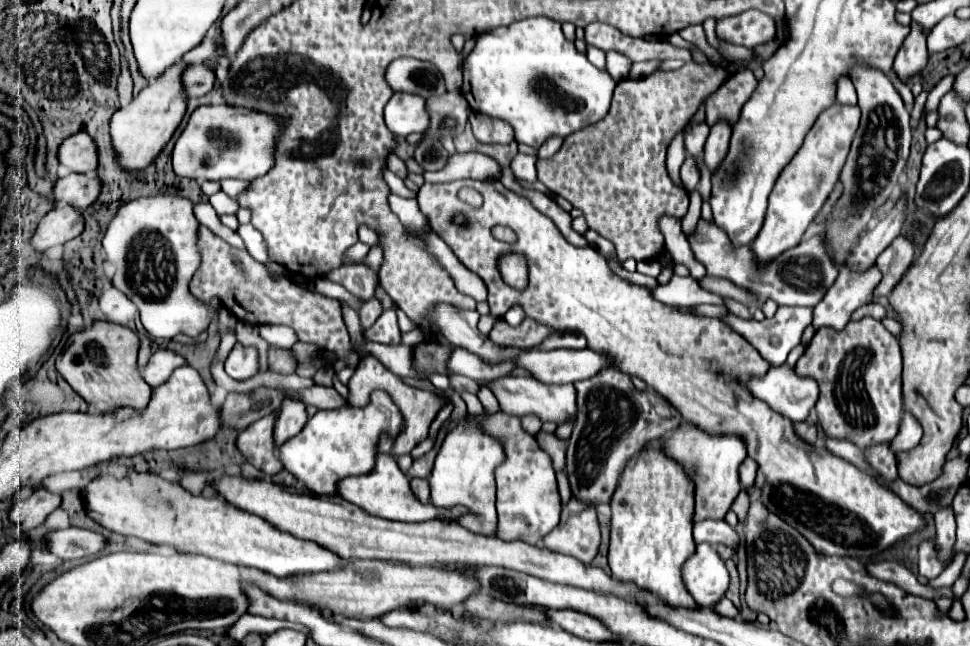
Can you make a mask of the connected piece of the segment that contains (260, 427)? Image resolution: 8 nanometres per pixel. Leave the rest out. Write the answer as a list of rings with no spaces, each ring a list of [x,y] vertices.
[[[266,415],[264,419],[258,419],[248,429],[244,429],[238,435],[236,447],[238,451],[252,463],[256,469],[260,469],[264,475],[274,475],[282,469],[280,459],[276,459],[274,451],[274,439],[272,439],[272,419],[276,415]]]

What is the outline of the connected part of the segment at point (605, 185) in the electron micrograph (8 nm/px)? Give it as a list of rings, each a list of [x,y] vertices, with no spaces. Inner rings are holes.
[[[686,63],[678,71],[654,71],[648,77],[640,79],[622,79],[614,89],[612,107],[608,113],[608,119],[602,119],[600,123],[586,127],[584,131],[578,131],[576,135],[570,135],[564,139],[560,151],[552,159],[538,159],[538,179],[556,195],[566,197],[572,207],[580,209],[584,213],[584,219],[588,227],[608,241],[614,243],[616,253],[620,261],[634,257],[636,261],[648,261],[656,259],[664,253],[664,235],[660,231],[660,217],[670,215],[676,219],[682,219],[688,211],[688,193],[674,185],[666,171],[666,149],[672,141],[672,137],[688,123],[688,119],[696,113],[700,103],[714,93],[728,73],[722,67],[714,65],[696,65]],[[568,169],[580,169],[580,179],[572,185],[564,185],[564,175]]]

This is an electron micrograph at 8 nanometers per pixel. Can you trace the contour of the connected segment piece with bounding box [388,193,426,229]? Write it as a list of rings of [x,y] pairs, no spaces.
[[[390,193],[388,195],[388,205],[392,209],[392,213],[398,215],[398,219],[404,223],[404,225],[410,225],[410,227],[424,227],[424,215],[420,215],[420,209],[418,209],[418,203],[416,199],[404,199],[400,195],[394,195]]]

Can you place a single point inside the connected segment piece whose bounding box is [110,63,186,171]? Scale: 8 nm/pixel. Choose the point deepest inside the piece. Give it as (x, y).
(139, 131)

